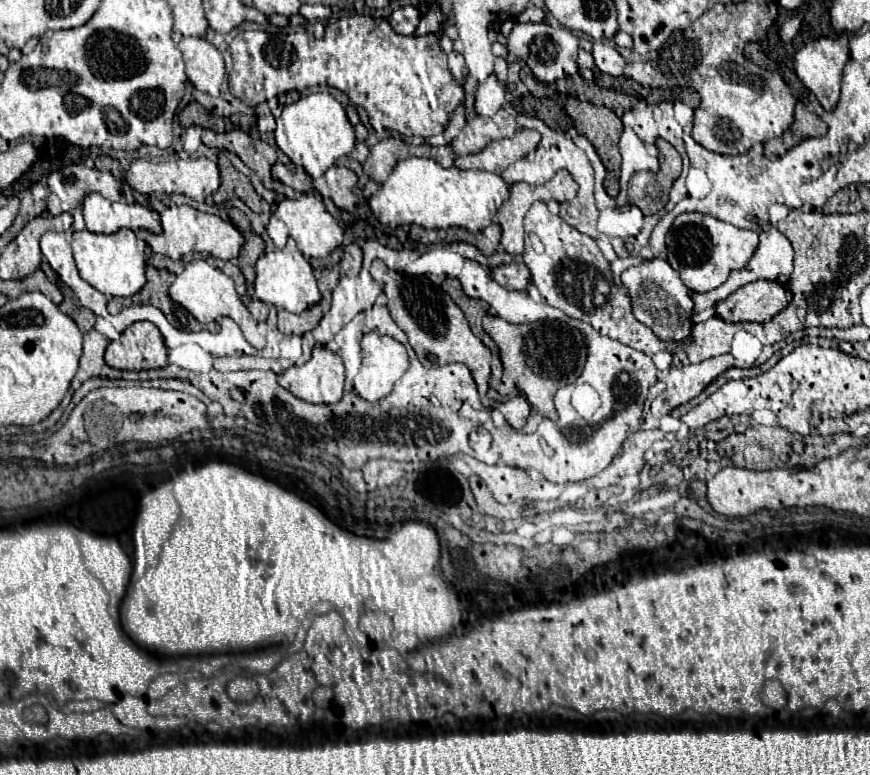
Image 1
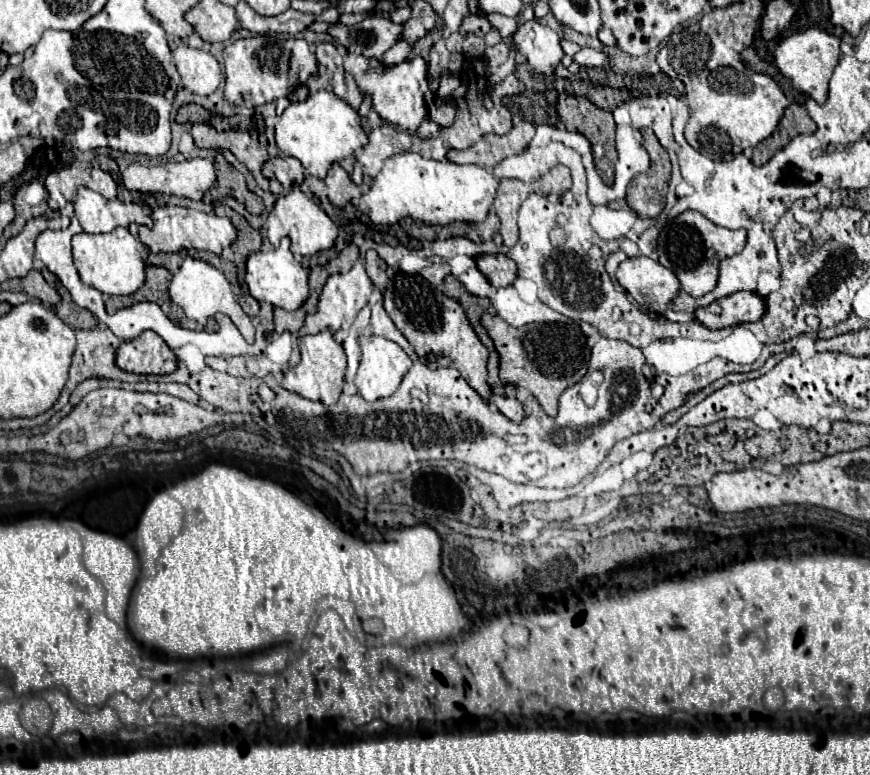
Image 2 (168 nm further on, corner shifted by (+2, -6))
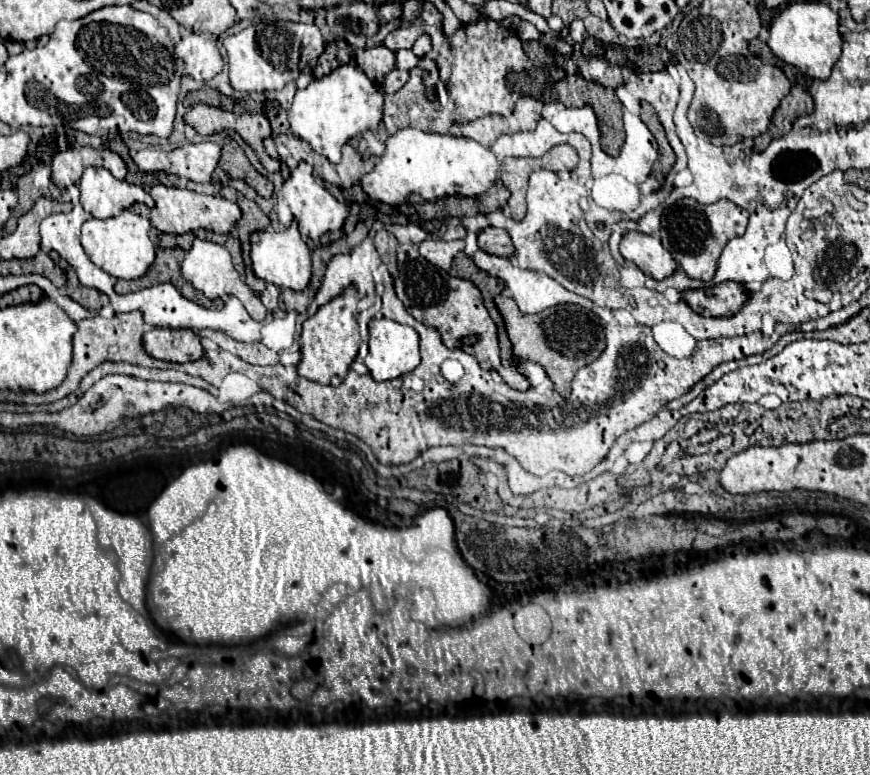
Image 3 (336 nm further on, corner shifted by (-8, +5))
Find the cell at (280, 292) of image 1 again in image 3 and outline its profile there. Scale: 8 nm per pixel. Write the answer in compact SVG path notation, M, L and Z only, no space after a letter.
M280 191L277 193L277 201L275 207L278 219L277 225L272 222L268 227L271 231L256 231L250 237L250 241L252 241L252 267L254 267L254 273L260 279L264 279L266 283L272 283L272 285L276 285L280 289L304 291L308 287L308 283L310 283L310 277L312 277L310 249L300 239L298 223L294 221L296 219L292 215L292 209L288 207L288 203L280 195Z

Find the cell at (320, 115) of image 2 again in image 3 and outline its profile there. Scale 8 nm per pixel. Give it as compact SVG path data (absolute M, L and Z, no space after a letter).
M342 65L322 79L314 79L306 89L298 89L292 109L288 113L290 129L296 137L308 141L318 155L324 155L330 163L340 163L340 149L352 137L376 129L382 121L384 91L372 83L360 67Z

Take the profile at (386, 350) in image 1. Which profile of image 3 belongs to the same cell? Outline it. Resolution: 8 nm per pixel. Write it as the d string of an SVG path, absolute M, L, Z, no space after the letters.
M372 319L370 321L370 351L364 359L370 375L374 381L388 381L402 377L414 371L420 365L420 351L418 351L418 333L412 327L400 325L390 319Z

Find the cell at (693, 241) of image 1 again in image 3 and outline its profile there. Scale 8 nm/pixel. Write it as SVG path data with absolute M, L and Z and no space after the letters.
M680 199L672 207L668 207L662 215L662 245L672 253L678 265L692 279L712 281L718 269L718 257L726 243L734 237L740 237L748 225L748 211L740 209L732 201L716 201L712 205L698 203L696 199Z

